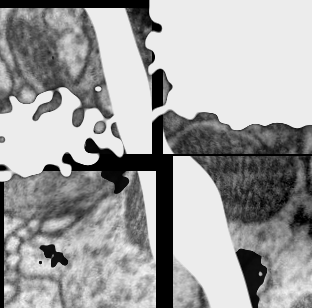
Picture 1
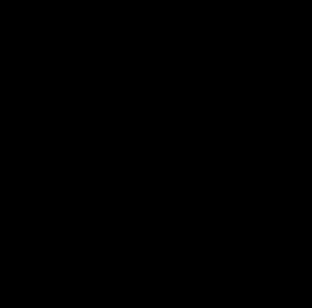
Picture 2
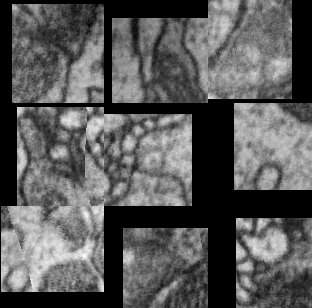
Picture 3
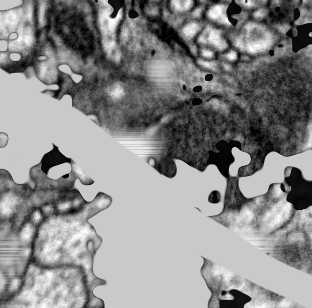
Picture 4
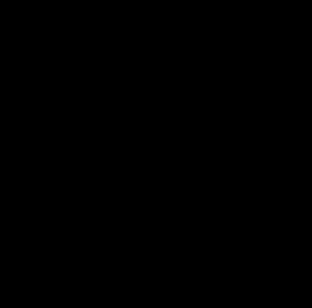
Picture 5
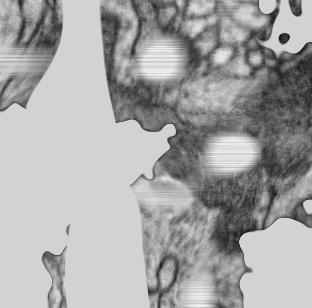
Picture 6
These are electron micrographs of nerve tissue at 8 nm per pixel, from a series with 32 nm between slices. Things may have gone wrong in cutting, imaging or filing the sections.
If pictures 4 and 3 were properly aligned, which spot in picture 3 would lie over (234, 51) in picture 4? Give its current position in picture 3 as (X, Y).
(252, 259)

